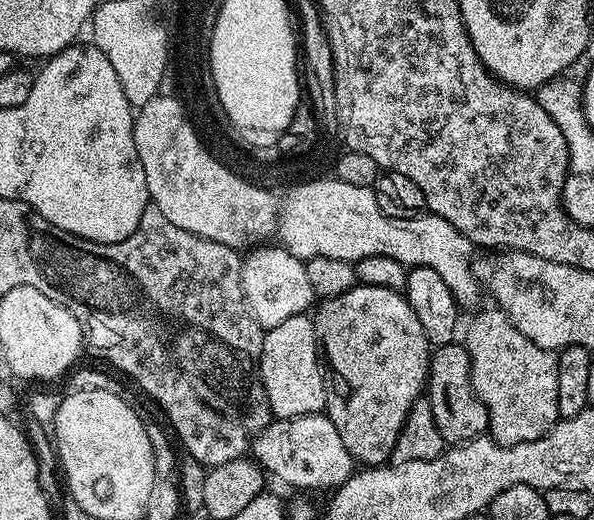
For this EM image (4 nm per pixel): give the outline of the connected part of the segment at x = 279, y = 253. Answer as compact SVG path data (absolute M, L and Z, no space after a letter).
M267 247L252 248L242 258L241 283L243 300L246 301L251 316L266 331L277 327L277 323L285 323L285 319L293 319L293 315L307 313L312 308L316 295L313 287L309 287L304 262L289 255L289 251L285 248L263 248Z

